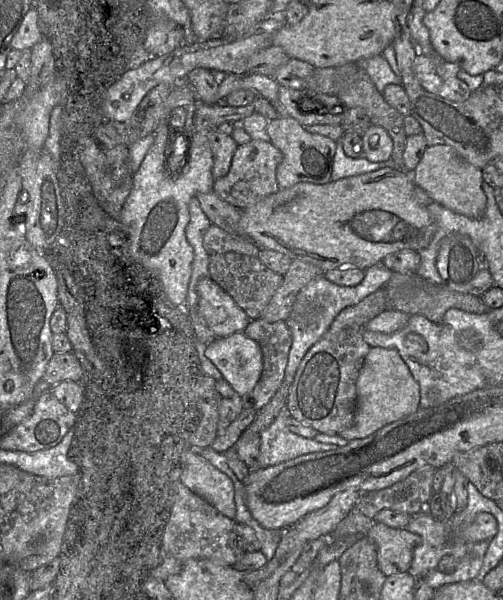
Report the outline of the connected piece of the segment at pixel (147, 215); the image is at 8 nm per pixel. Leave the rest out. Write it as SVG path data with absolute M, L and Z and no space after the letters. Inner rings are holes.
M196 109L192 115L194 131L192 133L175 133L169 127L169 123L162 123L156 130L154 142L145 155L140 167L132 177L132 189L121 209L119 222L126 233L127 254L131 259L139 262L147 272L152 273L160 281L162 290L168 300L176 307L183 307L186 303L188 285L192 272L194 252L188 243L185 229L189 222L189 202L197 194L213 191L214 178L212 176L213 158L208 140L209 131L197 131L194 123ZM176 135L185 135L188 139L186 151L186 164L180 174L168 174L166 160L169 156L174 157L180 153L174 153L171 143Z

